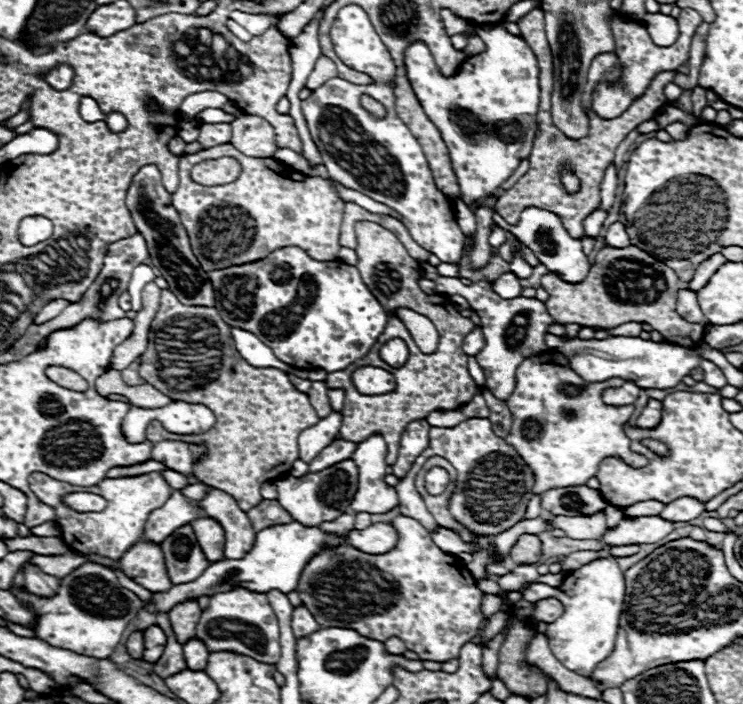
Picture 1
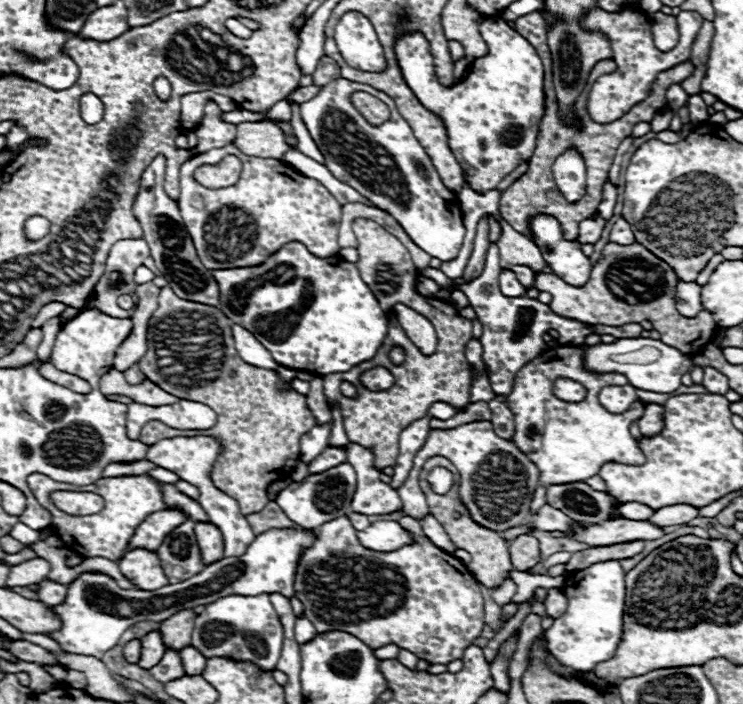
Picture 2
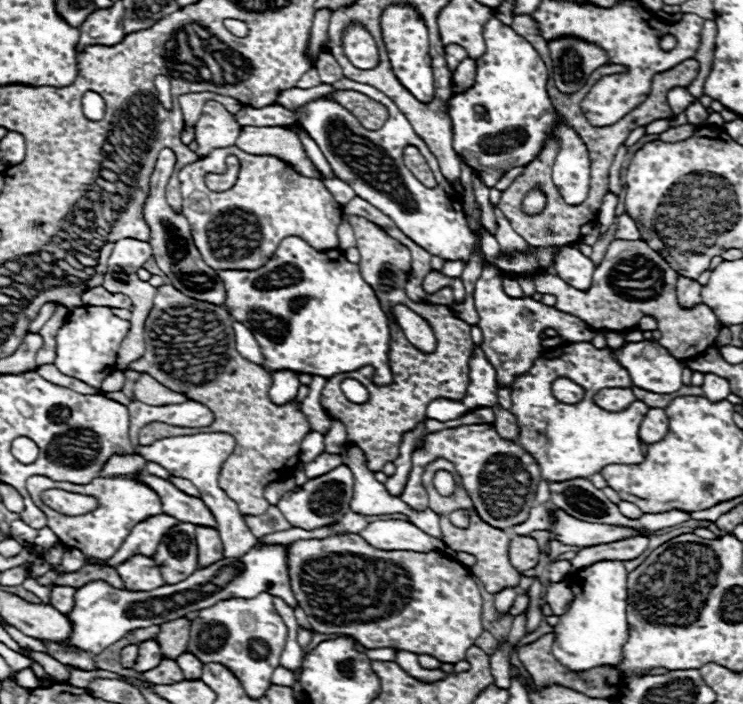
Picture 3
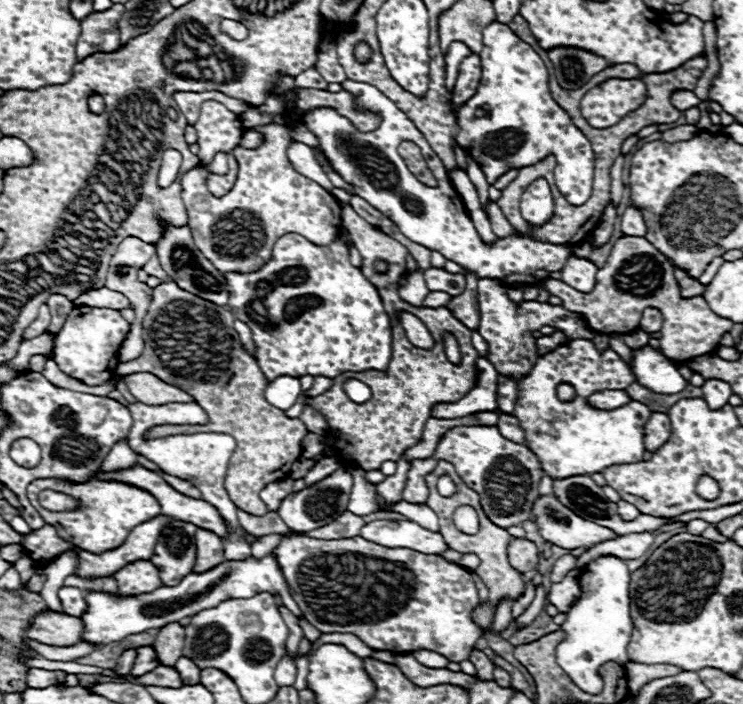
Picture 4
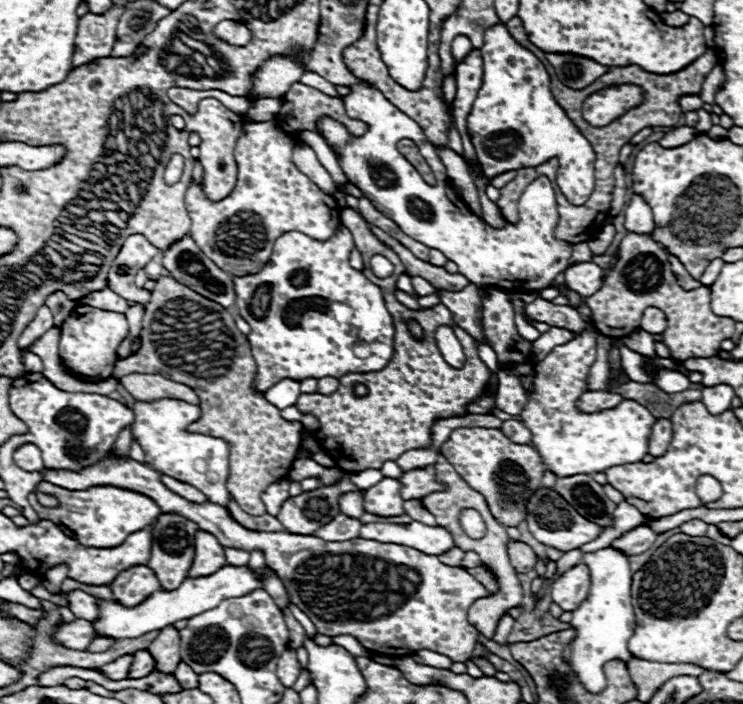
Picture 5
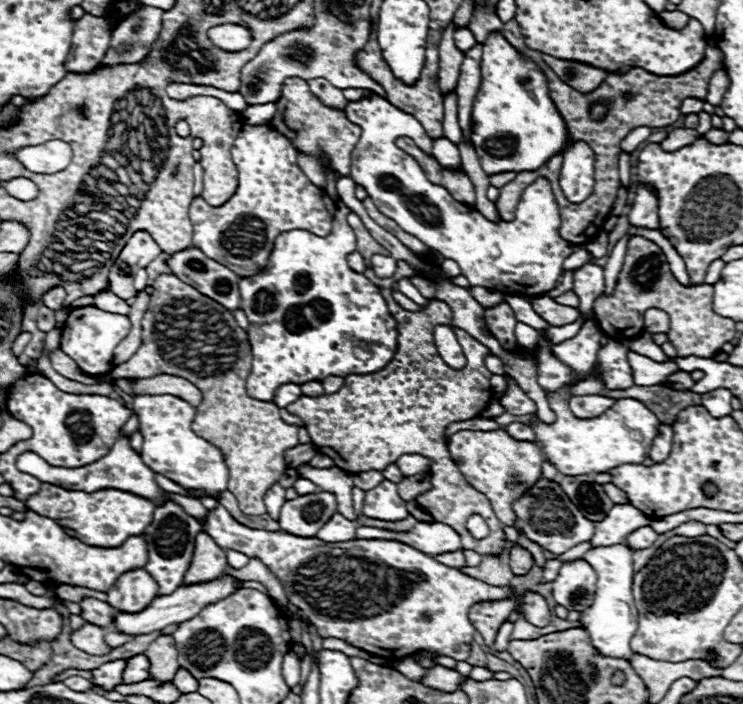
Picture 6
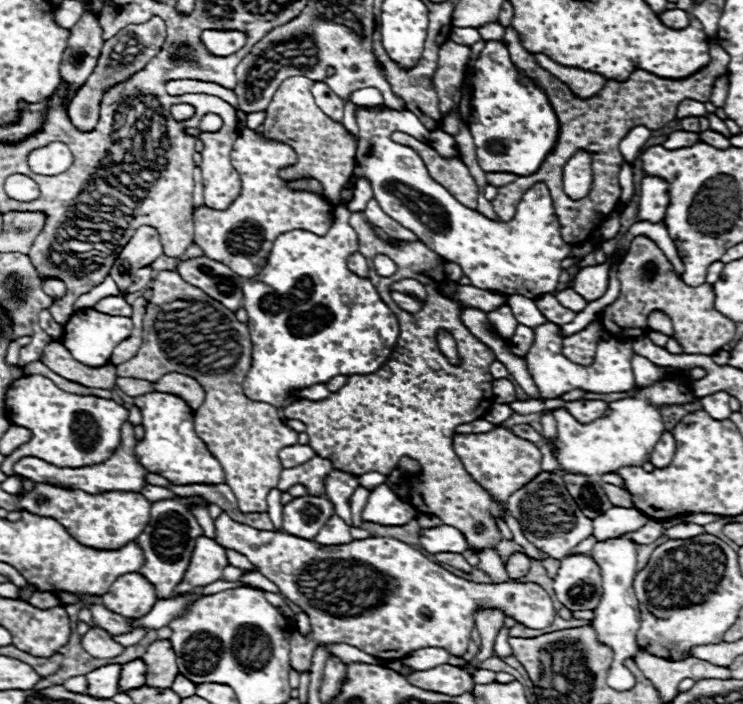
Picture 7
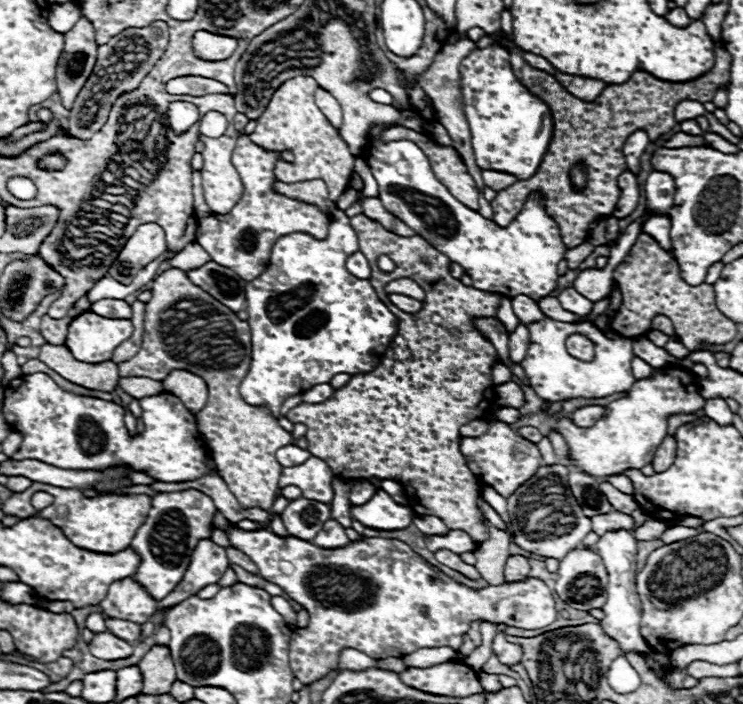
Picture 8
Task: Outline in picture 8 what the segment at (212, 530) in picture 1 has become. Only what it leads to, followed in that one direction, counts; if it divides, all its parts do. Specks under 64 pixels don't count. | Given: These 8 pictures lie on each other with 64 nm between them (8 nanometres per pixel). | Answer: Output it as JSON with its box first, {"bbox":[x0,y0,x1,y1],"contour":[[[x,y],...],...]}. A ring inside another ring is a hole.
{"bbox":[158,540,230,608],"contour":[[[200,540],[192,552],[192,562],[182,578],[182,584],[178,584],[178,588],[174,588],[170,596],[160,600],[158,608],[176,606],[182,600],[198,594],[198,590],[202,590],[204,586],[218,582],[228,566],[230,562],[222,546],[214,544],[212,540]]]}

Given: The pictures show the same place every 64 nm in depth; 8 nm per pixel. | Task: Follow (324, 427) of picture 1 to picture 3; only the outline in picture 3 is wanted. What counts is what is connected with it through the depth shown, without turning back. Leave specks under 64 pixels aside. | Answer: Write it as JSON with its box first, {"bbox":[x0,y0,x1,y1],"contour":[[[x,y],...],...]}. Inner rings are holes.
{"bbox":[302,430,324,462],"contour":[[[312,430],[304,440],[302,440],[302,462],[310,462],[316,456],[320,456],[324,452],[324,434]]]}

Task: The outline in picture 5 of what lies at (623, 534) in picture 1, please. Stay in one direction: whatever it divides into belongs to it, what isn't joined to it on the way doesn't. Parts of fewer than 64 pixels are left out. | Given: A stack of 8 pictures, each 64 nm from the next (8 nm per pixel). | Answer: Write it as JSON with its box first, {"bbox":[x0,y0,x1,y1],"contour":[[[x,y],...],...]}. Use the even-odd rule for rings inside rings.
{"bbox":[526,488,602,552],"contour":[[[540,488],[526,504],[526,522],[530,532],[534,534],[534,538],[550,548],[558,548],[562,552],[566,550],[574,550],[580,548],[582,544],[592,542],[594,538],[600,536],[602,526],[582,518],[560,494],[556,494],[554,490],[544,490]]]}

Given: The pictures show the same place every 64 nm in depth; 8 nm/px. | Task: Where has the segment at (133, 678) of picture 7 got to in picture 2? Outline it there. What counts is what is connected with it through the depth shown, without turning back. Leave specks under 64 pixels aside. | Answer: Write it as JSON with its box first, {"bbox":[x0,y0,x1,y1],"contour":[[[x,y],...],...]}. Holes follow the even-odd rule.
{"bbox":[140,630,164,668],"contour":[[[158,630],[154,632],[148,632],[146,636],[142,636],[142,658],[140,658],[140,666],[142,668],[152,668],[154,664],[160,662],[160,658],[164,656],[164,642],[162,642],[162,636]]]}

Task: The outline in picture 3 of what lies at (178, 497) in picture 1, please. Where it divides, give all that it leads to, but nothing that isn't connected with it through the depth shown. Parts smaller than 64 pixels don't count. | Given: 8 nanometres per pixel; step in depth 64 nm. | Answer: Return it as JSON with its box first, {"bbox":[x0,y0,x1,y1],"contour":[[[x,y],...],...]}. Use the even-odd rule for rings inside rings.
{"bbox":[106,516,178,566],"contour":[[[152,516],[150,520],[144,520],[142,524],[136,524],[134,532],[130,532],[130,536],[126,538],[126,542],[122,544],[122,548],[110,558],[106,560],[110,566],[118,566],[124,560],[128,560],[134,554],[144,554],[144,556],[154,556],[162,536],[174,526],[178,524],[178,520],[174,520],[174,516]]]}

